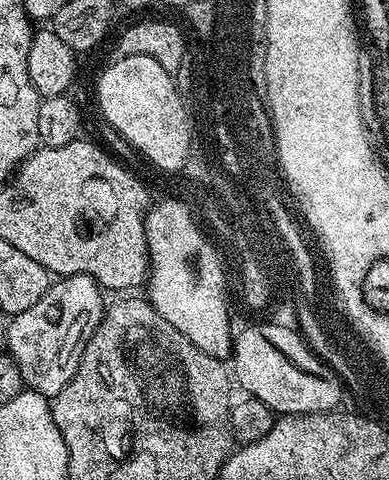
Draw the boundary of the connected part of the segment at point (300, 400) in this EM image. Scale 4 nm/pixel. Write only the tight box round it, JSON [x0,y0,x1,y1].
[232,327,344,416]

